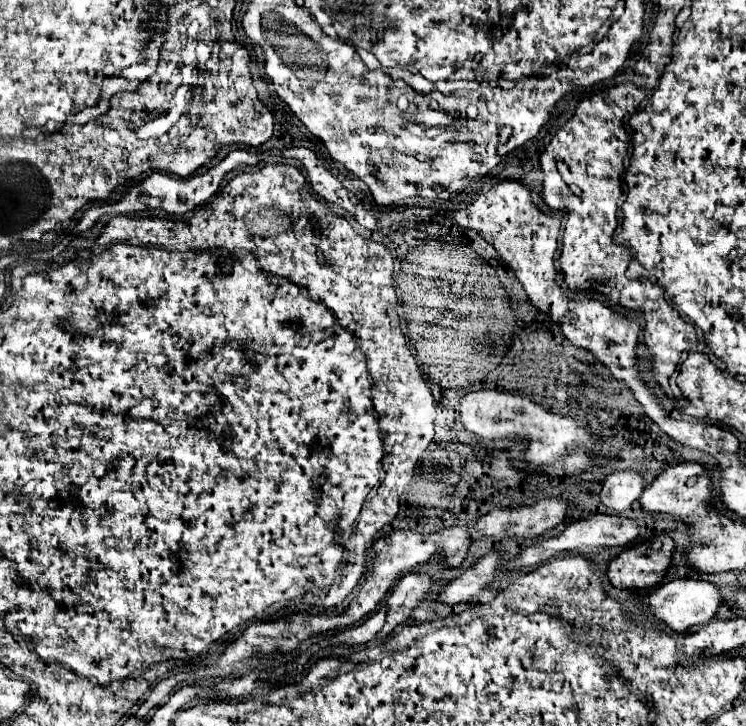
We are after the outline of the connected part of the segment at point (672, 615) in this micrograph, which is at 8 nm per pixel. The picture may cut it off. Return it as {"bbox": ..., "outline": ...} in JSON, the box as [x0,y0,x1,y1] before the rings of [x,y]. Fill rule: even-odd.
{"bbox":[643,579,725,631],"outline":[[[671,579],[669,583],[655,589],[649,597],[643,597],[643,601],[649,605],[649,609],[659,617],[663,623],[667,623],[673,631],[685,631],[693,625],[707,623],[725,603],[721,589],[715,583],[701,581],[701,579]]]}

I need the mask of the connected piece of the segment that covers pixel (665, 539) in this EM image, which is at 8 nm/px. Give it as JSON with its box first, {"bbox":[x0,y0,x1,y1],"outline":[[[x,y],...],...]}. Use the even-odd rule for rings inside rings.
{"bbox":[609,535,675,589],"outline":[[[657,535],[645,543],[625,549],[609,565],[609,579],[615,587],[649,589],[659,585],[673,565],[675,541],[669,535]]]}

